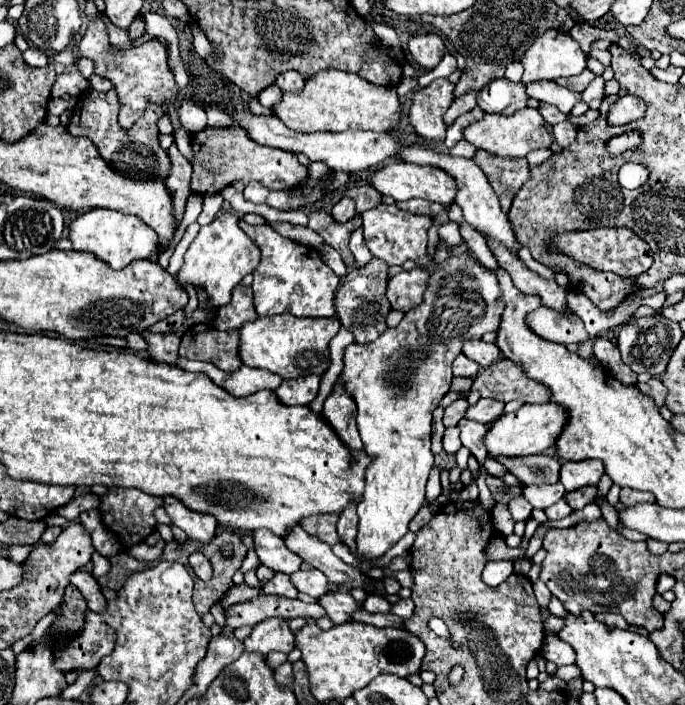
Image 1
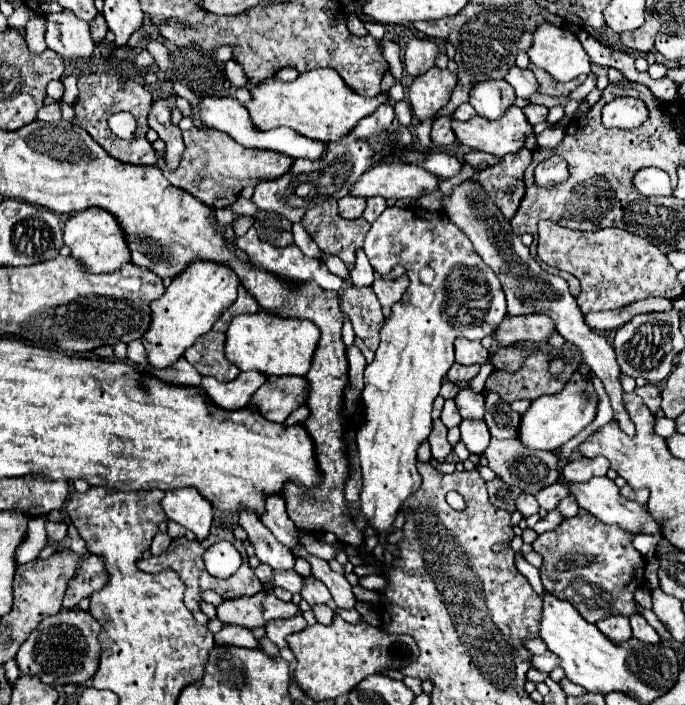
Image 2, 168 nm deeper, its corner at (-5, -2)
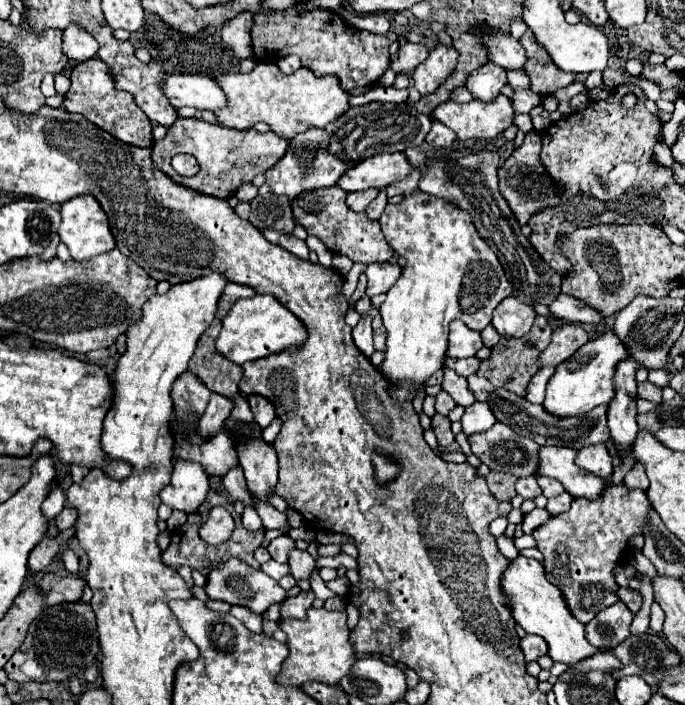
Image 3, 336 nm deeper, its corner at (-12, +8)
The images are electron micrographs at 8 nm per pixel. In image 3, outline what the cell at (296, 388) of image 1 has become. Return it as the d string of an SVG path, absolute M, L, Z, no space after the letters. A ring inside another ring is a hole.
M250 394L248 396L254 420L258 420L260 428L266 428L274 418L276 418L276 408L272 406L272 402L268 402L268 398L260 396L260 394Z

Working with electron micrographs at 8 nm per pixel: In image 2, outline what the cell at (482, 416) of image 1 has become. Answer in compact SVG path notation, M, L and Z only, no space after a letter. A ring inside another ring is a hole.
M467 388L467 390L459 390L453 400L457 404L457 410L459 410L461 418L471 418L471 420L483 418L483 412L485 412L483 394L477 394L471 388Z

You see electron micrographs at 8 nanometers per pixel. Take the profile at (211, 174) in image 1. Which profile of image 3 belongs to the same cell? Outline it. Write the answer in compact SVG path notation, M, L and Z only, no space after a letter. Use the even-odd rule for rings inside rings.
M180 118L176 124L168 128L168 134L164 140L154 142L152 146L152 162L158 170L166 172L174 182L188 186L192 190L198 190L208 196L216 198L230 198L236 194L236 190L252 182L256 174L264 174L268 168L272 168L288 150L288 140L282 136L276 136L272 132L260 134L256 130L232 130L208 124L200 118ZM174 154L192 154L196 156L200 164L200 172L192 178L180 176L172 164L170 158Z

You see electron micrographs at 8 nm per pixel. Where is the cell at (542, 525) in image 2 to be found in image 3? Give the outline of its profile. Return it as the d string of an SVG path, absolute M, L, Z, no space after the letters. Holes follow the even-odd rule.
M536 508L536 510L532 510L530 514L526 514L522 530L524 530L526 534L532 534L532 530L536 530L538 526L542 526L542 524L548 522L548 520L550 520L550 516L548 516L546 508Z

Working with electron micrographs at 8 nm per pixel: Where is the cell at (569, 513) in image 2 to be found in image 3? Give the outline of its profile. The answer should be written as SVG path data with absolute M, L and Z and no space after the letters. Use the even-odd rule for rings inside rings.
M560 494L560 496L556 496L556 498L550 498L548 500L548 504L546 504L546 510L552 514L552 516L556 516L556 514L562 514L562 512L568 512L568 508L570 508L570 504L574 502L574 498L572 498L572 494Z

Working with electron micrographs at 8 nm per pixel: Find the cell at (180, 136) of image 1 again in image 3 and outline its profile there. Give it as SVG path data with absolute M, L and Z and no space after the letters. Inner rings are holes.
M168 74L164 94L176 108L194 106L198 110L222 110L226 104L218 82L204 74Z

